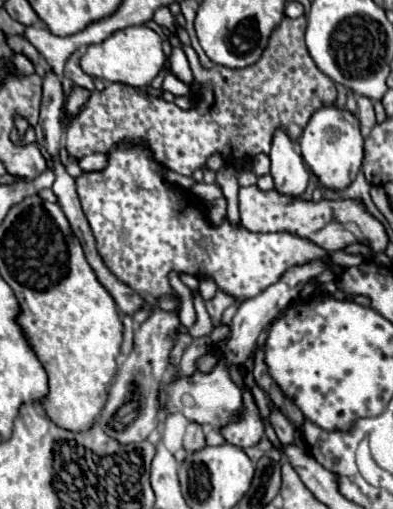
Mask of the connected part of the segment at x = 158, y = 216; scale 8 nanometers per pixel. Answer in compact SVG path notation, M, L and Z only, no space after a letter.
M127 141L125 147L117 147L115 151L109 151L109 167L105 171L95 173L83 173L77 181L77 193L81 199L83 213L91 225L91 231L97 239L97 251L103 257L105 265L129 287L139 291L139 295L145 299L145 309L153 307L157 303L159 295L173 293L169 287L169 271L177 273L193 273L197 277L211 277L223 291L233 295L235 299L251 299L265 291L287 267L293 267L297 263L305 263L307 259L325 259L343 267L359 265L363 259L359 255L351 255L345 251L325 251L319 249L309 239L303 239L299 235L291 233L263 233L255 235L249 233L245 227L231 227L225 219L221 227L213 227L209 219L205 217L205 205L203 201L195 199L187 191L173 189L163 181L163 177L157 173L161 169L159 163L155 163L149 153L143 147L135 147L131 141Z

